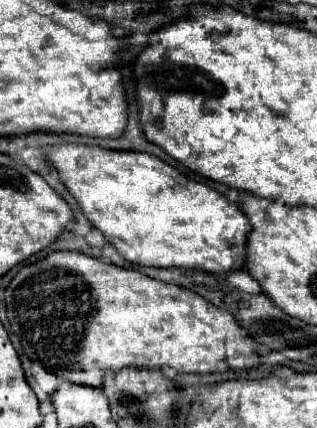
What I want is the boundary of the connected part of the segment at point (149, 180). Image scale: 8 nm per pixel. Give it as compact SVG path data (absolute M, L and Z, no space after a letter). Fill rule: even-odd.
M60 144L60 146L44 148L44 154L52 162L52 166L58 170L62 182L72 192L72 196L78 200L80 208L84 210L88 220L94 224L94 228L98 228L110 240L110 244L130 262L140 264L140 266L154 266L154 268L174 268L174 266L196 268L196 270L204 270L208 274L228 274L228 272L244 270L244 266L246 266L246 242L248 242L248 234L252 230L252 224L248 222L248 216L242 212L242 208L236 202L226 200L224 194L212 190L206 184L200 184L200 182L186 178L182 172L178 172L168 162L164 162L156 156L144 154L144 152L118 152L118 150L104 150L104 148L92 148L92 146L80 146L80 144Z

